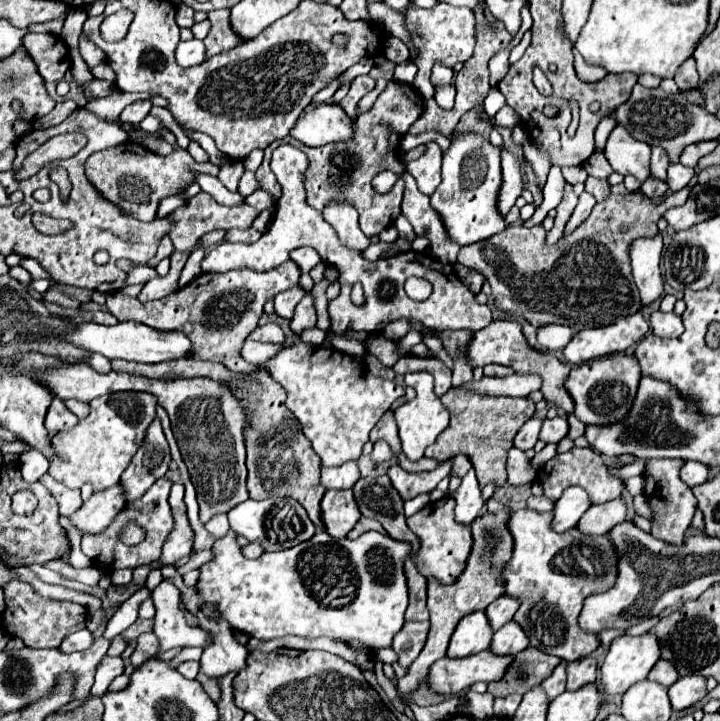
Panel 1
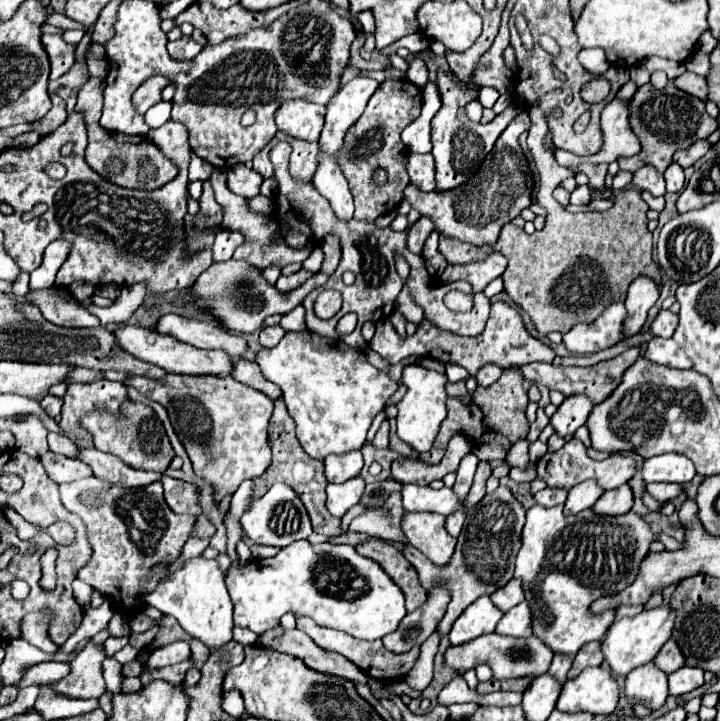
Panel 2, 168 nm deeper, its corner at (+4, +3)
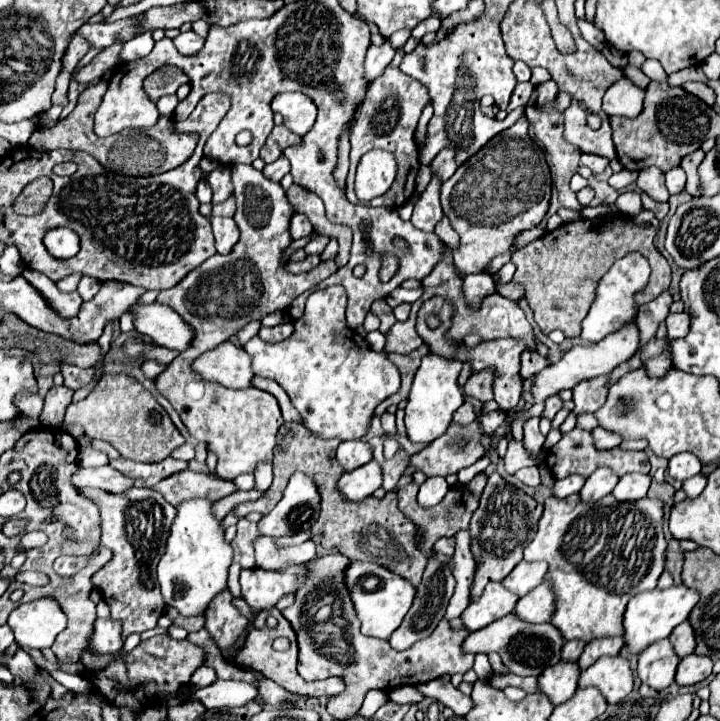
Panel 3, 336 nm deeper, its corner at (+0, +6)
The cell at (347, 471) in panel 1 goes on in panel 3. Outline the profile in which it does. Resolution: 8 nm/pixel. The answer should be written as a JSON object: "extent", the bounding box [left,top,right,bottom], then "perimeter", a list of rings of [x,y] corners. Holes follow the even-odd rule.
{"extent":[337,439,373,471],"perimeter":[[[363,439],[343,441],[337,449],[337,459],[345,467],[345,471],[353,471],[353,469],[357,469],[373,459],[373,449]]]}

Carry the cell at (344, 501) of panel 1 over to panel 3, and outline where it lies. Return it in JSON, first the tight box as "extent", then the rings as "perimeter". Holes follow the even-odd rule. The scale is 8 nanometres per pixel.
{"extent":[339,459,383,501],"perimeter":[[[373,459],[365,463],[363,467],[347,471],[339,481],[339,491],[349,501],[361,501],[369,497],[375,489],[379,489],[381,483],[383,483],[383,473],[381,473],[379,463]]]}

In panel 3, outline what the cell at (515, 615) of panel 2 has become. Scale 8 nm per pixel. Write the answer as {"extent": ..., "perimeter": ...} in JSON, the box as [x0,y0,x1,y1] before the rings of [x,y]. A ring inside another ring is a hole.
{"extent":[513,581,557,623],"perimeter":[[[543,581],[525,597],[519,599],[513,613],[529,623],[547,623],[553,617],[555,603],[557,603],[557,595],[553,591],[553,583]]]}

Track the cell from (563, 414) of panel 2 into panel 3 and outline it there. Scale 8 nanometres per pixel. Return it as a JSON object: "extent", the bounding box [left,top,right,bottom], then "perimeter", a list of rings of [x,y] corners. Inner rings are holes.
{"extent":[573,373,611,413],"perimeter":[[[611,373],[595,377],[595,379],[587,379],[577,383],[577,387],[573,387],[573,401],[575,401],[575,413],[595,413],[607,399],[607,383],[609,383]]]}

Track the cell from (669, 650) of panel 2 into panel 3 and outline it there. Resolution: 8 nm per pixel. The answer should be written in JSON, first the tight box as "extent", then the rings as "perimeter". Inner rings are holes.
{"extent":[669,621,695,657],"perimeter":[[[683,621],[671,635],[669,635],[669,641],[673,643],[673,647],[677,649],[677,655],[679,657],[685,657],[685,655],[691,655],[695,651],[695,631],[691,627],[689,621]]]}

